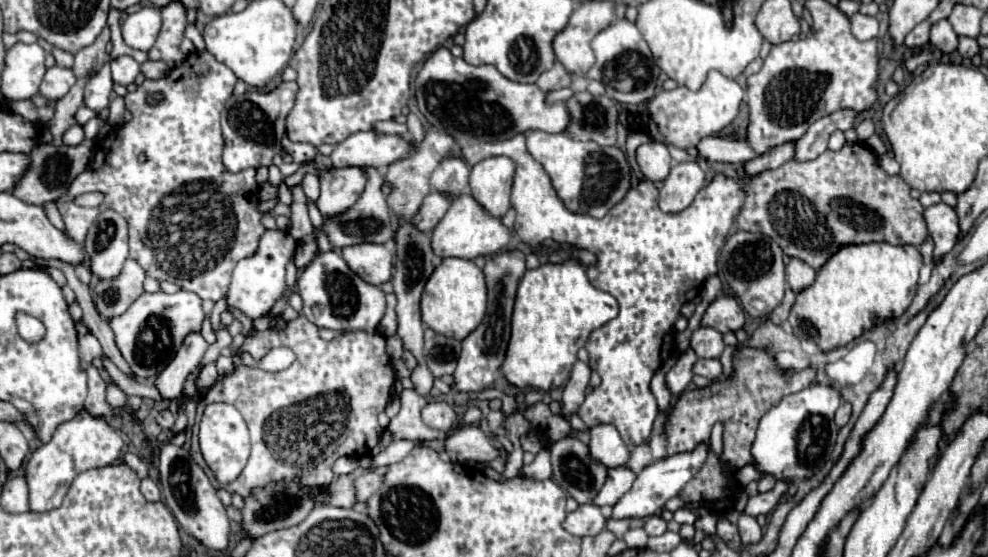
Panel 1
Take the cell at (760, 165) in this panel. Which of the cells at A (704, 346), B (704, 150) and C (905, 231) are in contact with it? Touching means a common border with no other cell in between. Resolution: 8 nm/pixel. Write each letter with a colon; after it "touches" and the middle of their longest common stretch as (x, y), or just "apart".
A: apart
B: touches (749, 159)
C: touches (774, 168)

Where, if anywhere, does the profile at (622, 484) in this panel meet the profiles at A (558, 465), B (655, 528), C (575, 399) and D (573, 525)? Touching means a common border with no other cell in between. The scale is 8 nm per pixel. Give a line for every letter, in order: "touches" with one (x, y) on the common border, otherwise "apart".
A: touches (602, 486)
B: apart
C: apart
D: touches (598, 505)

